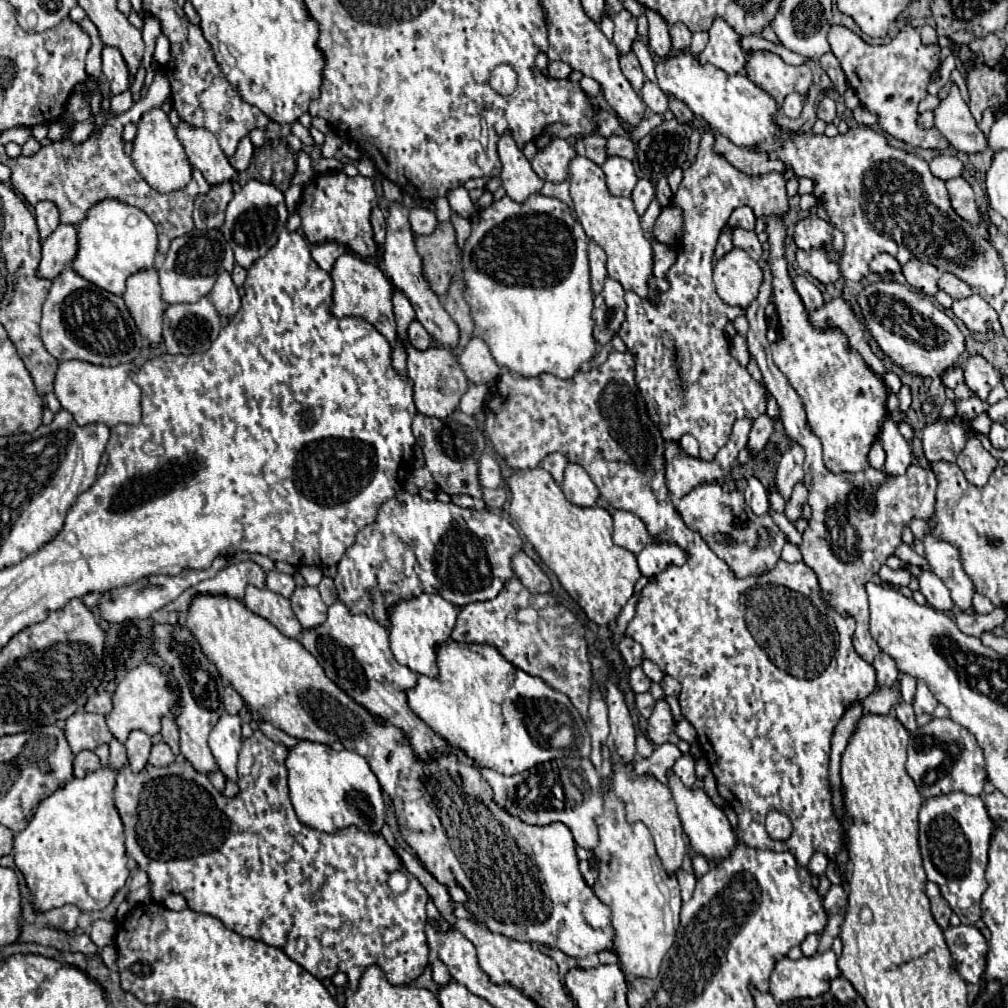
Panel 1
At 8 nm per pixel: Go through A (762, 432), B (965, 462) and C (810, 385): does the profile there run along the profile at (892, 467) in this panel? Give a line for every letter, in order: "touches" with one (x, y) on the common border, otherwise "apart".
A: apart
B: apart
C: touches (881, 426)

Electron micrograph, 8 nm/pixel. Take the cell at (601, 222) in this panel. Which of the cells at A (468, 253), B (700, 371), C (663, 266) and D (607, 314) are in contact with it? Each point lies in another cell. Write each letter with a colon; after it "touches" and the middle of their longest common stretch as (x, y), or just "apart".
A: touches (581, 224)
B: touches (644, 298)
C: touches (653, 261)
D: touches (618, 282)

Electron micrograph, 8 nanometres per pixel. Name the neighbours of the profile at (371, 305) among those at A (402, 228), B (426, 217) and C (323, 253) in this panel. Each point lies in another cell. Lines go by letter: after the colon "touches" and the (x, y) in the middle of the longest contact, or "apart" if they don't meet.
A: touches (388, 278)
B: apart
C: touches (337, 258)

